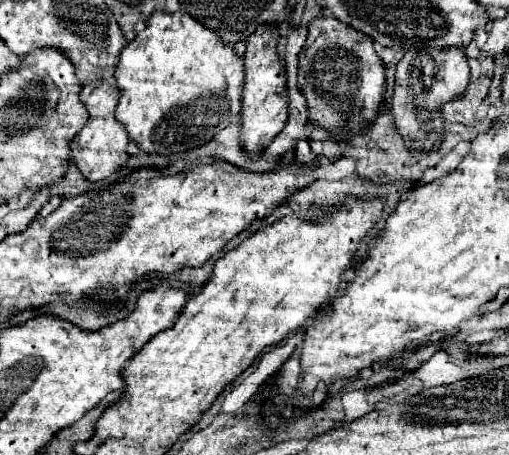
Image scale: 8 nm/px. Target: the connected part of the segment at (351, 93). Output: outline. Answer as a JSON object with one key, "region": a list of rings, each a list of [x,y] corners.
{"region":[[[319,16],[309,24],[307,44],[299,56],[299,86],[307,98],[309,120],[329,130],[335,140],[345,140],[377,116],[385,92],[385,68],[369,36],[353,32],[337,18]]]}

